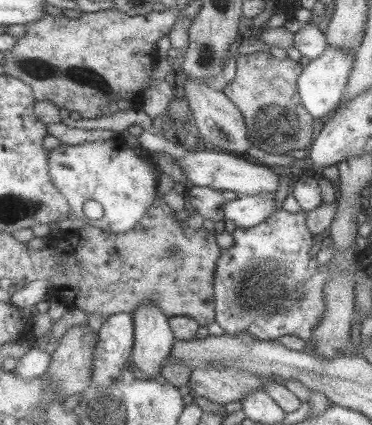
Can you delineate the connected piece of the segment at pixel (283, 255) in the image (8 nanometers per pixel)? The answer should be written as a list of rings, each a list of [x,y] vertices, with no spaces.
[[[281,208],[275,210],[263,223],[250,227],[238,227],[233,233],[233,245],[228,249],[222,249],[221,255],[217,261],[217,267],[215,267],[215,279],[213,279],[213,293],[215,295],[215,313],[216,322],[231,335],[237,335],[237,333],[245,333],[253,335],[253,337],[260,339],[261,341],[277,341],[281,336],[284,335],[295,335],[301,339],[308,341],[310,345],[313,345],[313,328],[319,326],[323,314],[325,314],[326,306],[324,305],[324,294],[323,286],[325,282],[331,280],[331,261],[325,265],[319,265],[317,257],[309,255],[309,250],[313,246],[313,233],[309,231],[307,227],[307,212],[304,210],[301,212],[291,213]]]

